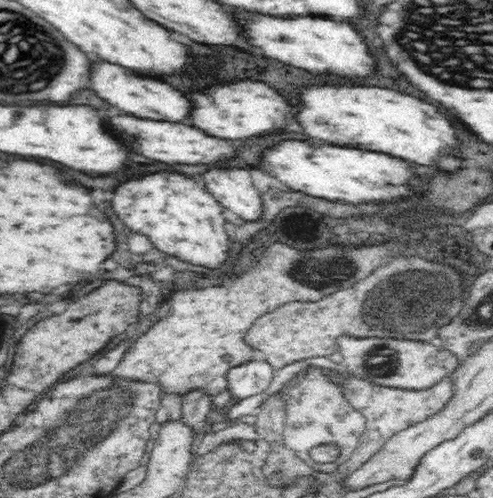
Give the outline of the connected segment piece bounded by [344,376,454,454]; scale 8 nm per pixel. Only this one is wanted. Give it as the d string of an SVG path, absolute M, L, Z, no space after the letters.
M357 376L344 377L344 383L346 382L350 382L350 384L346 384L348 387L348 396L346 397L350 399L354 408L358 408L368 418L366 422L368 430L362 434L362 444L359 443L358 445L362 448L362 454L374 454L393 434L409 426L424 422L424 420L432 418L434 414L442 412L454 396L454 387L449 376L423 391L402 391L401 389L372 386Z

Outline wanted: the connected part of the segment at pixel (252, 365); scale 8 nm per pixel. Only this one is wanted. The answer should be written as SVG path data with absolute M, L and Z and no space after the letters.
M260 357L228 372L230 394L240 400L262 394L276 378L272 365Z

